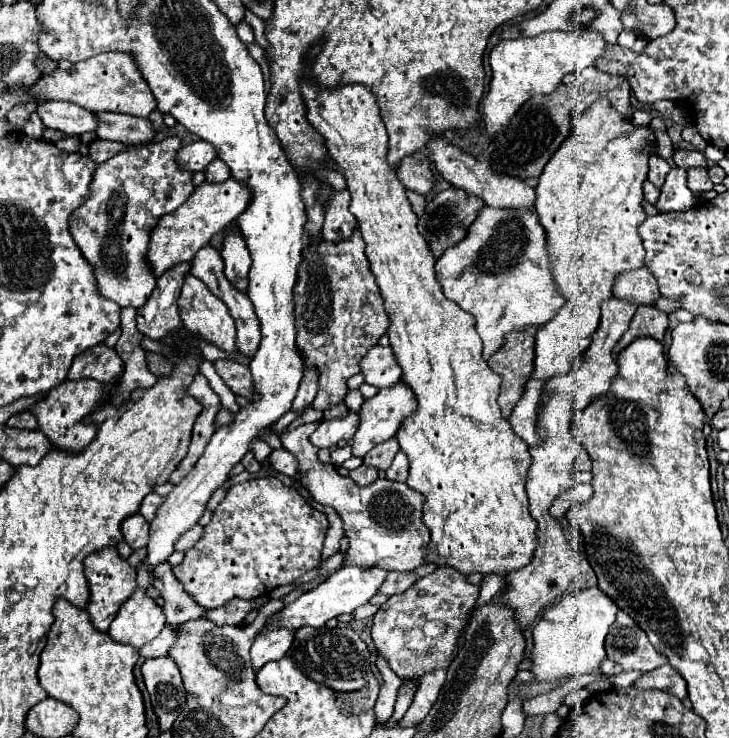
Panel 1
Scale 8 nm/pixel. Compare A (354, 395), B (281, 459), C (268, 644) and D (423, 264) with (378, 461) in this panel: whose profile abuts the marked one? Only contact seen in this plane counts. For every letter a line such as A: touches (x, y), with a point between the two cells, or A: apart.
A: apart
B: apart
C: apart
D: touches (398, 443)

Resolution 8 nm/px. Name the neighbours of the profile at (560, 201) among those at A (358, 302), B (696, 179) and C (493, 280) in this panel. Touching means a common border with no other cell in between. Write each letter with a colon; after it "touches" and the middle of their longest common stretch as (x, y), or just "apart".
A: apart
B: apart
C: touches (551, 268)

